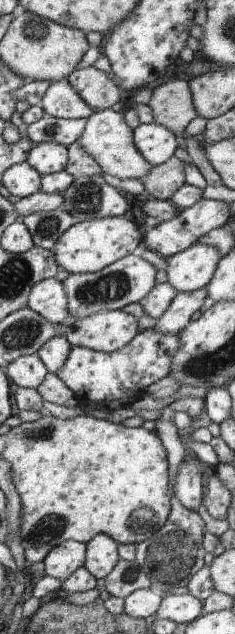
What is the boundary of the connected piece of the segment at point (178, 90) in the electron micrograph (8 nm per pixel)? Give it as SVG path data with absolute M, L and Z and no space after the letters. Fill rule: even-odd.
M175 78L160 84L153 89L147 105L151 108L153 122L171 130L178 145L187 150L186 138L182 133L185 132L186 126L199 116L193 105L189 82Z

